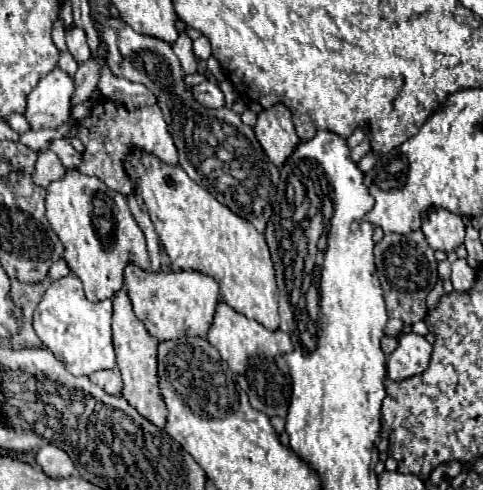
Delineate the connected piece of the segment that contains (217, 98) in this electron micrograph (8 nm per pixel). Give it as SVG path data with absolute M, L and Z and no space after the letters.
M202 82L194 88L194 98L198 102L202 102L204 106L210 106L210 108L220 108L224 106L224 94L220 90L220 86L216 82Z

